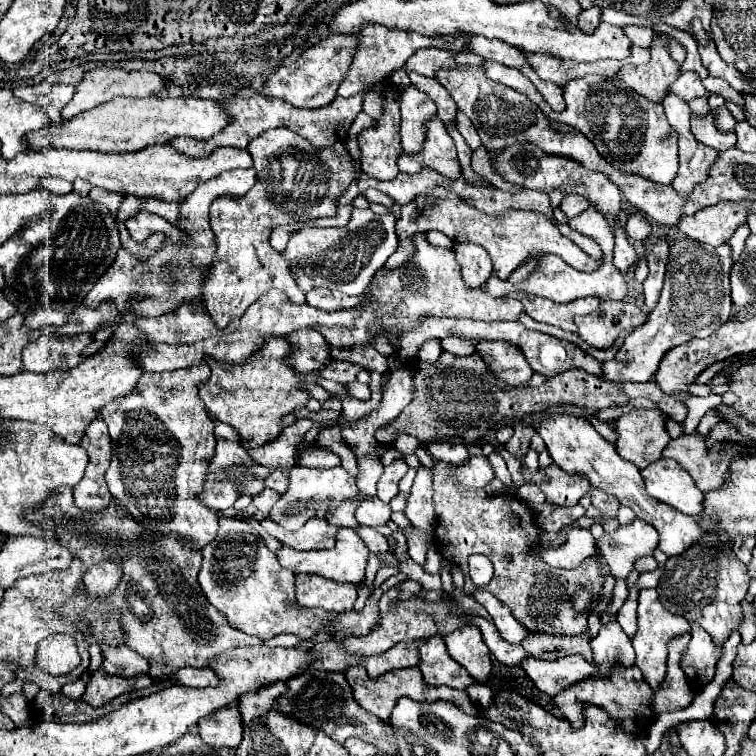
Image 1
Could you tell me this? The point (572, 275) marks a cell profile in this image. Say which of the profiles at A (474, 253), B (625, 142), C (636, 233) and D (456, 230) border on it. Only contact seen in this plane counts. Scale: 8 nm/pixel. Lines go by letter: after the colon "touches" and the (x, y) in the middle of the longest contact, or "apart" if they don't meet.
A: touches (485, 280)
B: apart
C: apart
D: touches (570, 264)

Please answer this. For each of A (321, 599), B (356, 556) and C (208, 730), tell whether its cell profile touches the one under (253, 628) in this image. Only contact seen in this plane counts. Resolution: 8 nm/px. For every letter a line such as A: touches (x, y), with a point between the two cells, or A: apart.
A: touches (326, 610)
B: touches (282, 565)
C: apart

